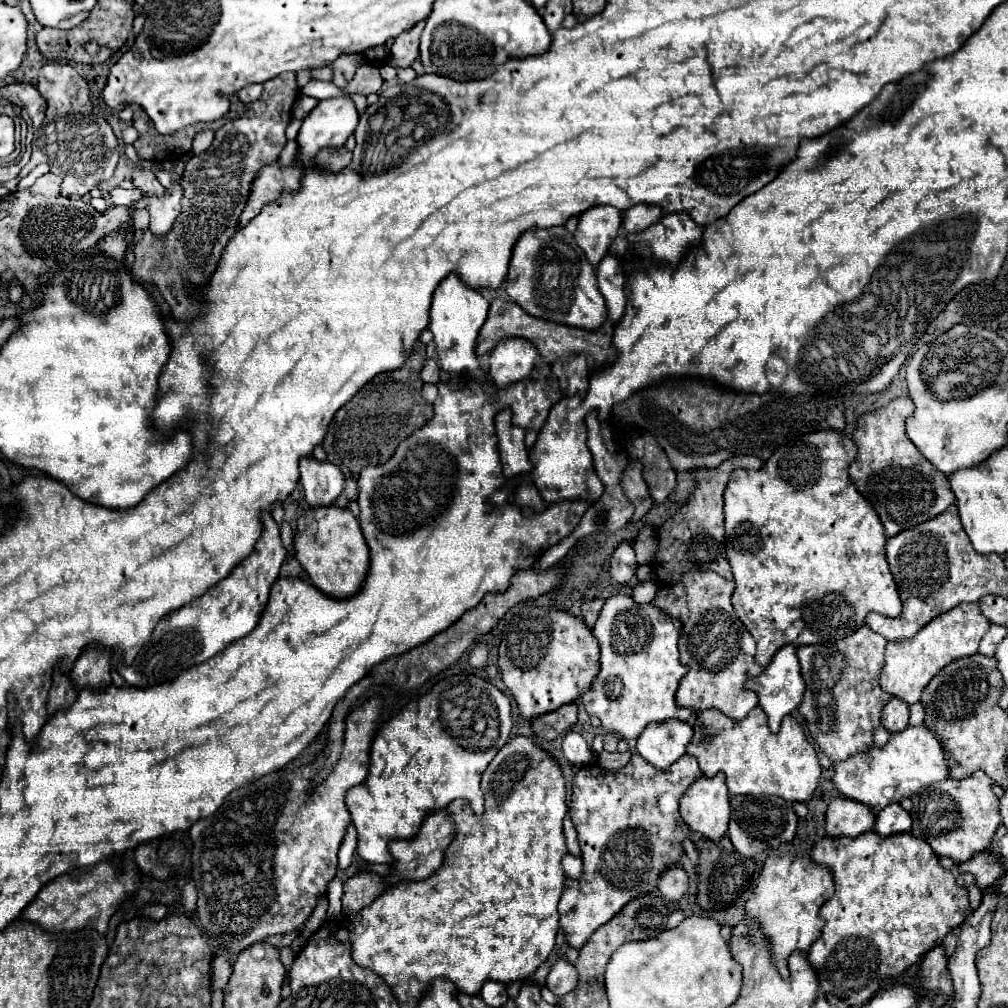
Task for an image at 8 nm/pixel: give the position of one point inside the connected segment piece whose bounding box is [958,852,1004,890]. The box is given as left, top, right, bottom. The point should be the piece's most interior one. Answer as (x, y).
(984, 867)

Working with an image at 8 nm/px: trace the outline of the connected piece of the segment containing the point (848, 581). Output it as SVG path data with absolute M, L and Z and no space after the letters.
M814 432L802 438L802 442L792 444L792 446L780 446L770 458L768 462L760 468L760 470L744 470L738 468L732 472L730 482L726 486L724 492L724 516L726 516L726 558L732 566L734 572L734 592L732 592L732 606L738 614L738 618L742 620L742 624L748 628L748 632L754 636L756 640L756 664L760 664L762 668L772 660L772 656L778 652L778 648L782 648L784 644L792 644L792 646L802 646L802 644L822 644L822 642L834 642L840 640L844 636L850 636L852 632L856 632L862 624L864 624L864 616L868 612L878 612L884 616L900 616L902 612L902 600L898 596L898 588L892 580L886 556L884 556L884 544L886 544L886 536L884 536L884 526L880 522L880 518L876 516L874 508L866 504L864 496L860 496L860 492L856 490L856 486L852 484L852 480L848 478L848 466L852 462L852 458L856 456L856 444L842 436L840 432Z

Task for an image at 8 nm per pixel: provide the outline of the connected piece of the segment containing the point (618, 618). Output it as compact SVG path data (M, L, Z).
M612 596L606 600L594 636L600 642L600 674L582 696L590 716L598 716L604 732L616 732L624 740L638 738L650 722L670 718L688 720L692 710L676 704L676 690L688 668L678 660L678 636L682 624L652 604L636 604L630 596Z

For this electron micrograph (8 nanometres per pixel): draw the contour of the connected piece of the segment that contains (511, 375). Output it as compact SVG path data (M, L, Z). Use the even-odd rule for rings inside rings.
M500 340L500 344L496 344L496 348L490 352L488 372L496 386L508 386L528 378L536 358L538 350L528 340Z

